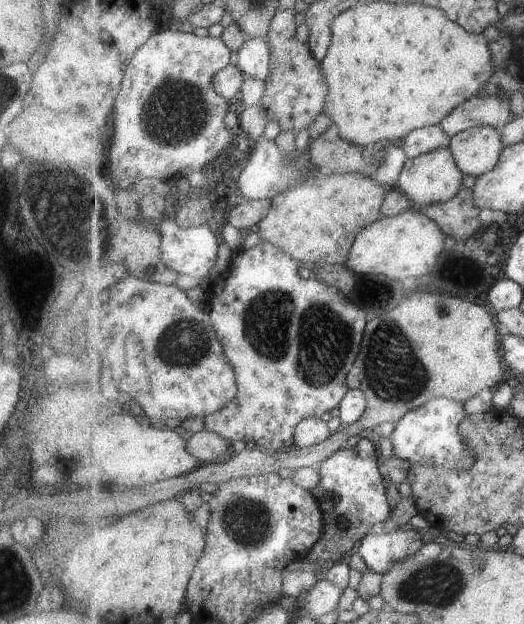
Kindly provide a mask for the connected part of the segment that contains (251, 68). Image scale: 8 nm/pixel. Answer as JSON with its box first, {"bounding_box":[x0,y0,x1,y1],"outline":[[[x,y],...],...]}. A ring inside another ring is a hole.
{"bounding_box":[235,37,271,80],"outline":[[[248,37],[243,47],[235,53],[237,67],[248,76],[266,80],[271,75],[271,46],[268,39]]]}

